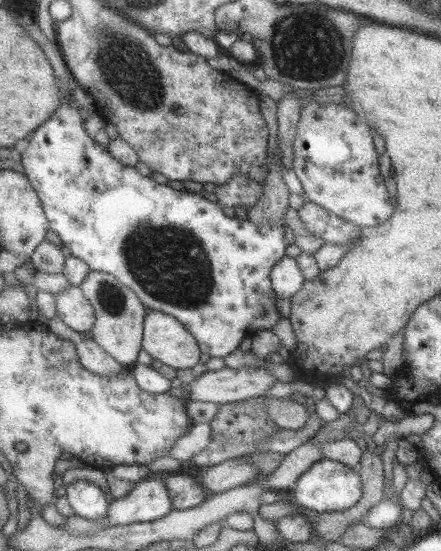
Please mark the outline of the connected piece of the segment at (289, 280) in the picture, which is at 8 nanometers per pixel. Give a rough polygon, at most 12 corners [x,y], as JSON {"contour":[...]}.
{"contour":[[287,255],[269,279],[277,298],[290,298],[305,281]]}

